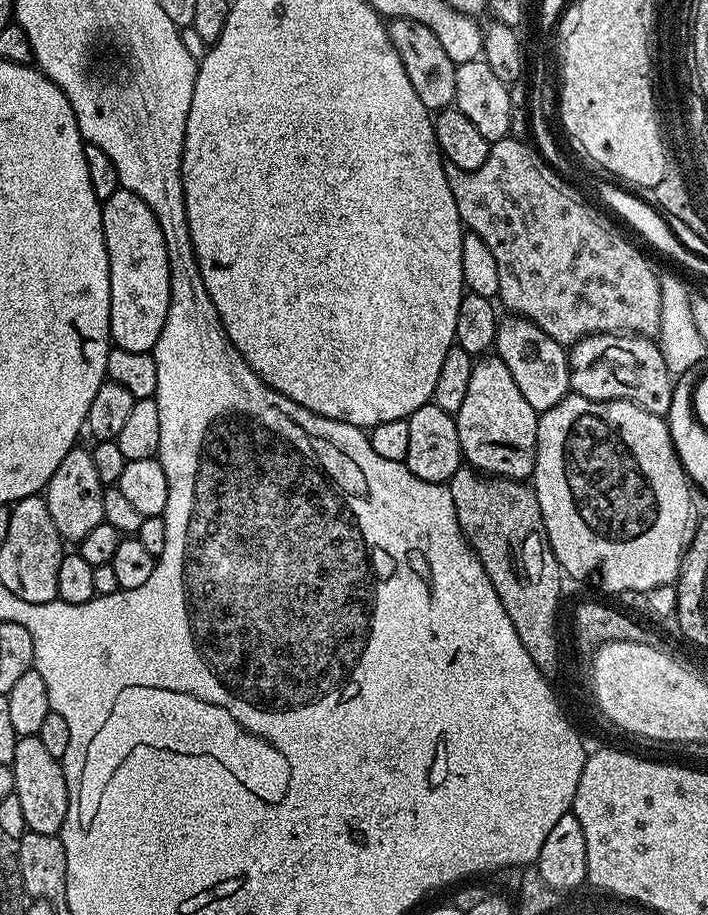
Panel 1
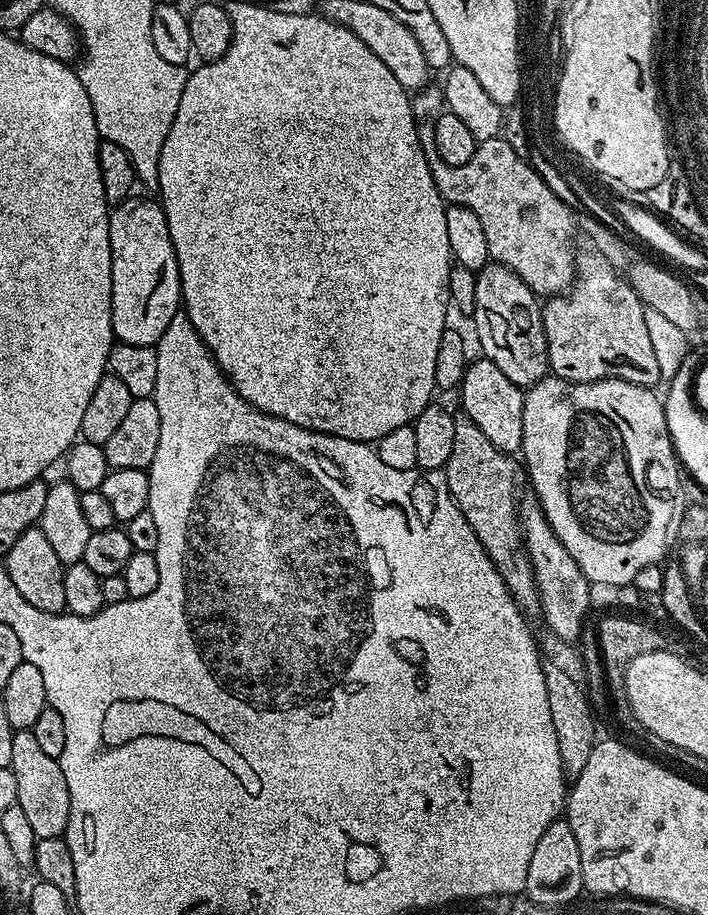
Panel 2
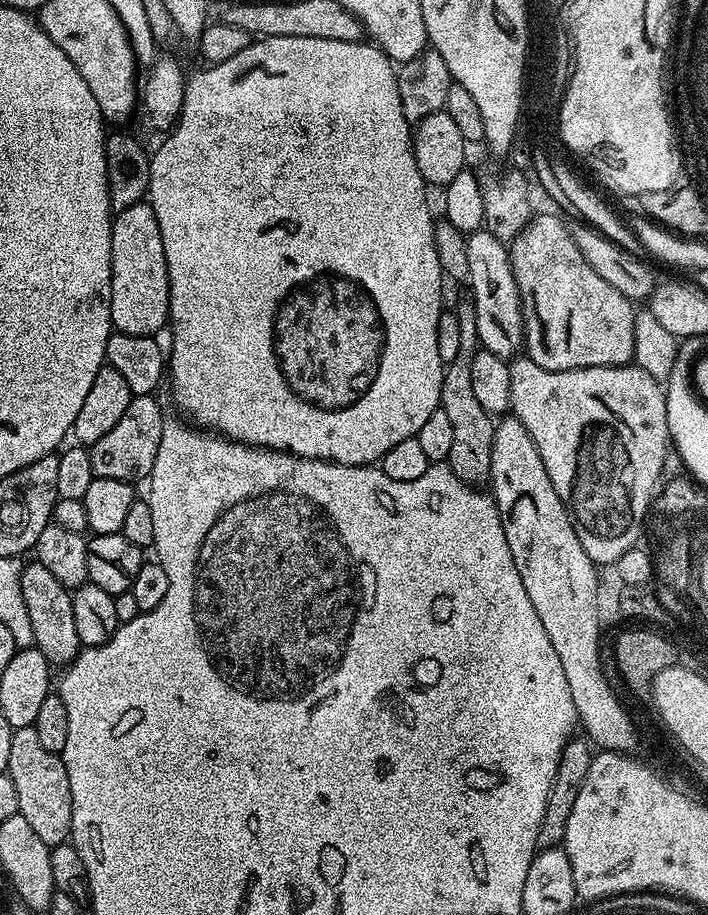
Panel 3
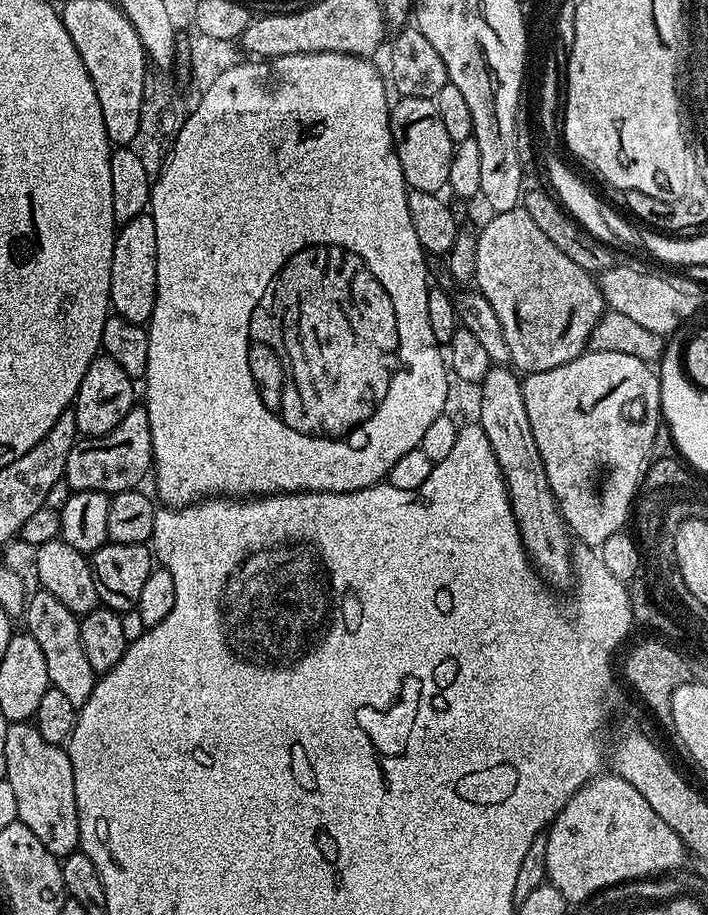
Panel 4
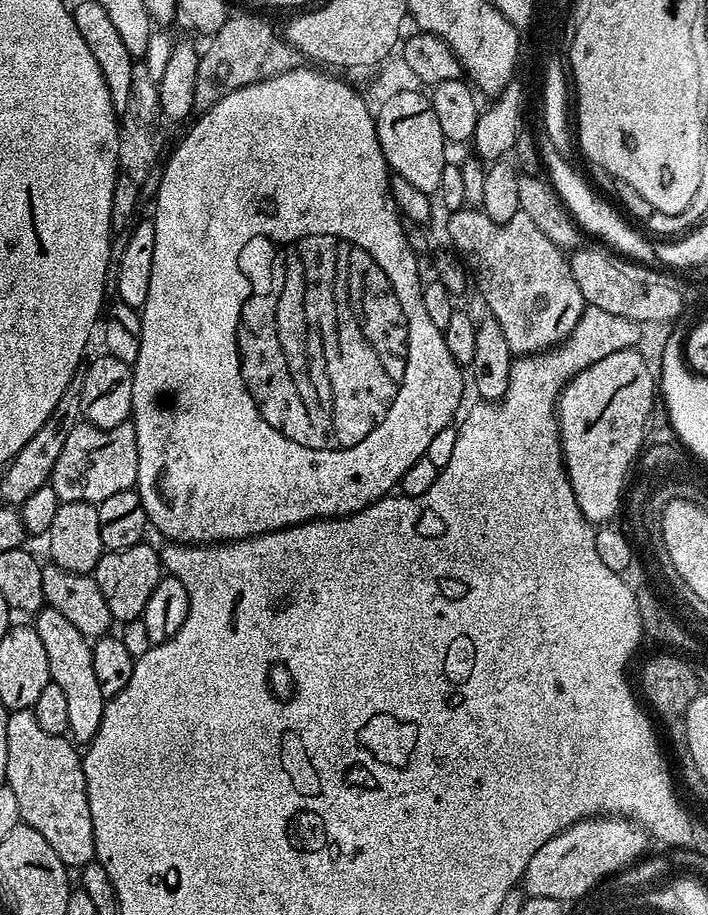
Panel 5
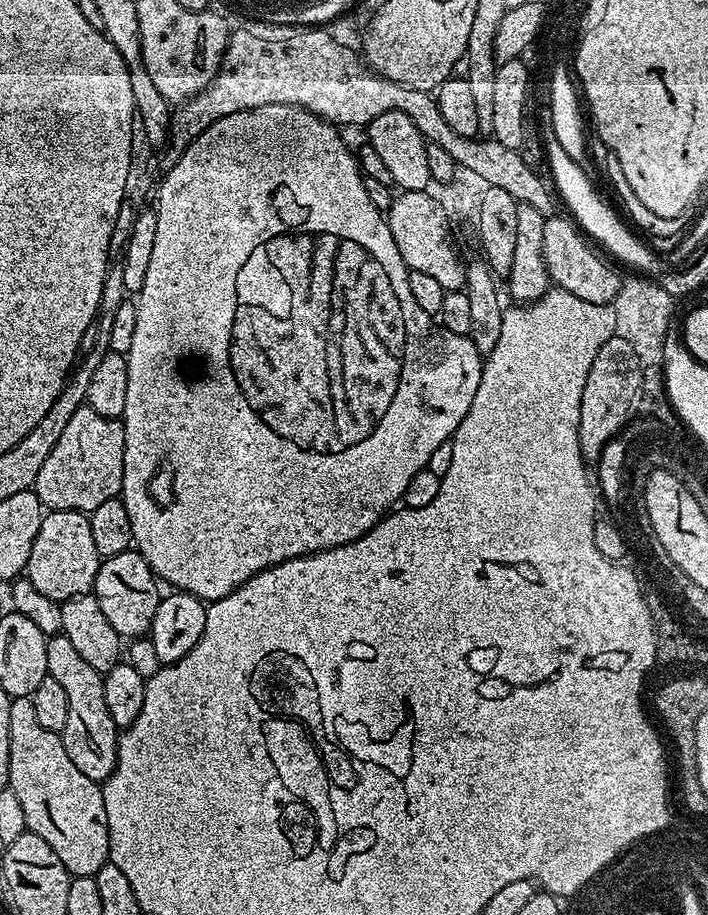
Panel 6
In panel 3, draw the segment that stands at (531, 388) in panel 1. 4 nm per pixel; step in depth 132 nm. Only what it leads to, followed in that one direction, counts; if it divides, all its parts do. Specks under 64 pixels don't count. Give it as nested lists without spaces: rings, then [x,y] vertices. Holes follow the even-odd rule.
[[[483,228],[467,235],[466,258],[469,259],[467,283],[472,290],[470,297],[475,306],[478,341],[485,351],[509,359],[521,351],[524,342],[523,308],[511,253],[491,229]]]

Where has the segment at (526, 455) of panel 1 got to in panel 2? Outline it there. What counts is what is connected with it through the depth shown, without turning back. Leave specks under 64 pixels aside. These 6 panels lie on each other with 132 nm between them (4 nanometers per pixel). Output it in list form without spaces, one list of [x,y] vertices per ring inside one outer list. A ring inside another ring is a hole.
[[[485,358],[473,359],[458,389],[460,395],[460,404],[464,407],[463,415],[467,419],[474,422],[474,426],[478,426],[478,430],[482,430],[482,434],[486,434],[486,438],[490,438],[490,442],[494,442],[494,446],[498,446],[498,450],[509,454],[520,452],[522,446],[522,410],[524,409],[524,393],[525,389],[514,382],[510,381],[502,374],[501,370],[495,366],[494,362]]]

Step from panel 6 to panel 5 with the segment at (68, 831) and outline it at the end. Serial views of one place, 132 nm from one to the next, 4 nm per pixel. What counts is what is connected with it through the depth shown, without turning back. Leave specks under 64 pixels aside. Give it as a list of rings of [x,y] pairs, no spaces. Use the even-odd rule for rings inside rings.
[[[30,710],[9,711],[8,714],[6,783],[18,798],[21,821],[38,830],[38,834],[50,842],[65,868],[79,870],[95,861],[94,826],[81,753],[68,736],[46,734]]]

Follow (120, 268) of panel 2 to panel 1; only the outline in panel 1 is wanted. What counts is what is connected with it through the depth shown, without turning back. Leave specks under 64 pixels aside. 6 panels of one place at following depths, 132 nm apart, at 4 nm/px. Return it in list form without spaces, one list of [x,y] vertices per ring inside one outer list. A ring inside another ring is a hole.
[[[119,187],[110,198],[100,205],[102,210],[102,230],[106,238],[106,254],[110,258],[110,330],[111,343],[122,350],[135,352],[151,352],[162,334],[162,326],[166,326],[166,314],[170,306],[170,262],[166,254],[166,238],[162,238],[162,226],[158,226],[158,218],[130,190]]]

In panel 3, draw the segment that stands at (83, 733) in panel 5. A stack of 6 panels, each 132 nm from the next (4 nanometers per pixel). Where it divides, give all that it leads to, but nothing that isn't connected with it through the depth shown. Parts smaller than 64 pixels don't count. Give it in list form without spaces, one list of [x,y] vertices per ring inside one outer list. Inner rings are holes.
[[[38,562],[25,563],[20,569],[20,589],[22,602],[26,602],[26,614],[30,614],[32,642],[45,658],[56,666],[71,662],[81,650],[78,629],[74,626],[74,602],[72,592],[46,566]]]

